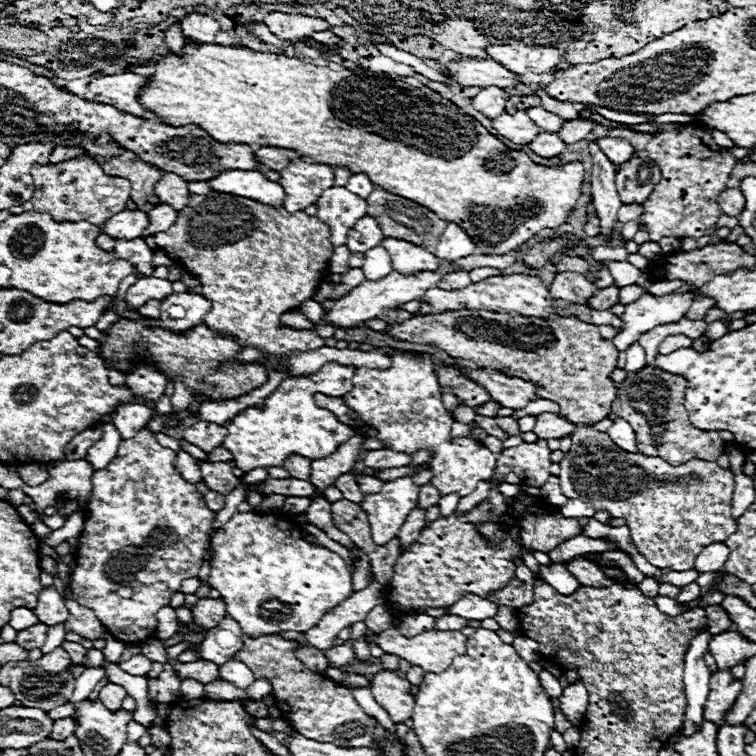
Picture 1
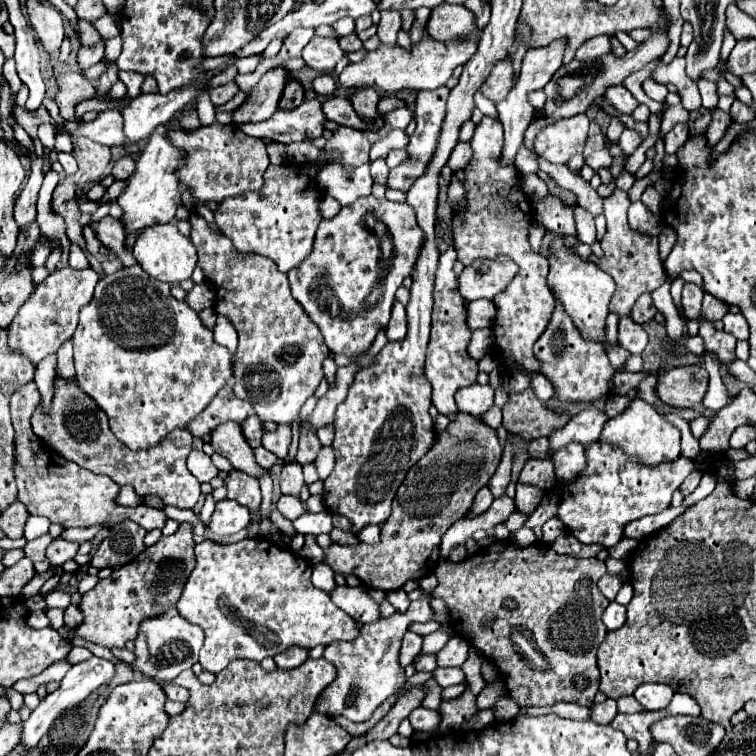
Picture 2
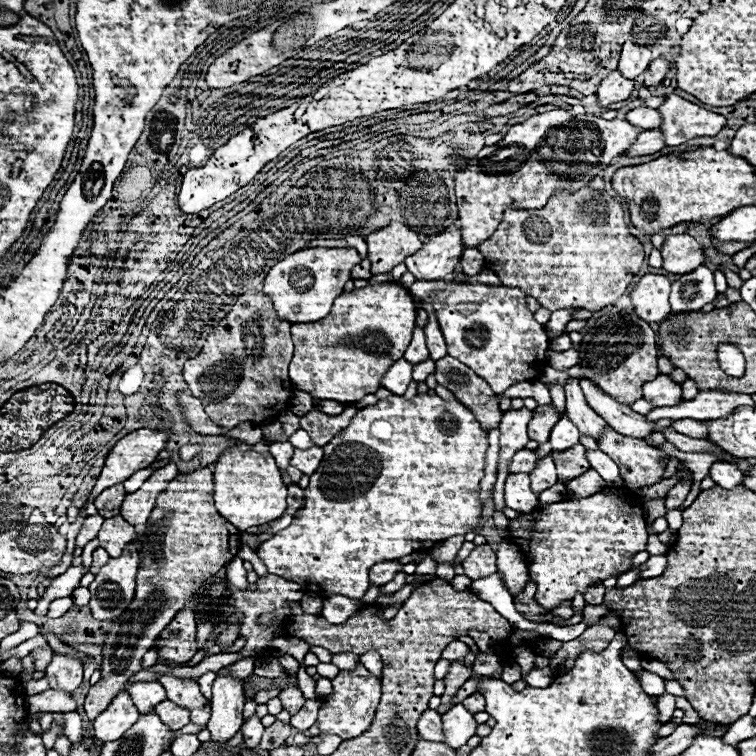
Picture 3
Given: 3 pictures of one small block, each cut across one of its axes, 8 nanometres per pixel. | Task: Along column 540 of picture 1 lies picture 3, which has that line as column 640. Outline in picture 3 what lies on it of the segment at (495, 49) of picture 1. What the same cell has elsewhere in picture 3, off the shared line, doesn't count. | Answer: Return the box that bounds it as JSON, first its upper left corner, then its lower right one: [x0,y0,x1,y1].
[618,40,652,80]

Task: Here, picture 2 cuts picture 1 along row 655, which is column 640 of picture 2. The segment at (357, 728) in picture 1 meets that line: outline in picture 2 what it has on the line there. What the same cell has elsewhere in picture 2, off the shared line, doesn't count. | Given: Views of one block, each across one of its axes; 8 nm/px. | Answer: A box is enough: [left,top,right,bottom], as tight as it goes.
[592,189,666,316]

